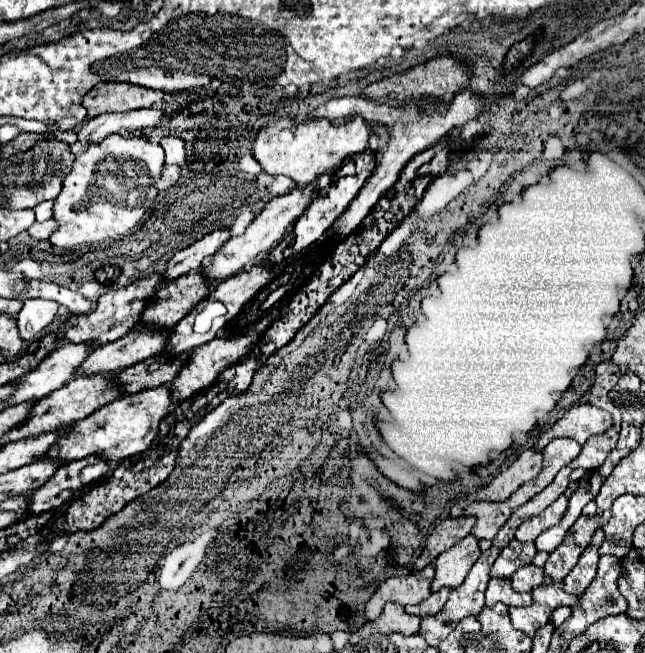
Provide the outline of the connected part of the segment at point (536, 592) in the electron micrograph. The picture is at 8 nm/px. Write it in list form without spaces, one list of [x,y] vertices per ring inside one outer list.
[[[549,584],[531,590],[533,602],[531,606],[515,608],[509,606],[509,618],[517,630],[527,636],[535,636],[537,628],[545,626],[551,618],[551,612],[559,606],[575,606],[579,602],[577,596],[571,596],[563,590],[563,584]]]

